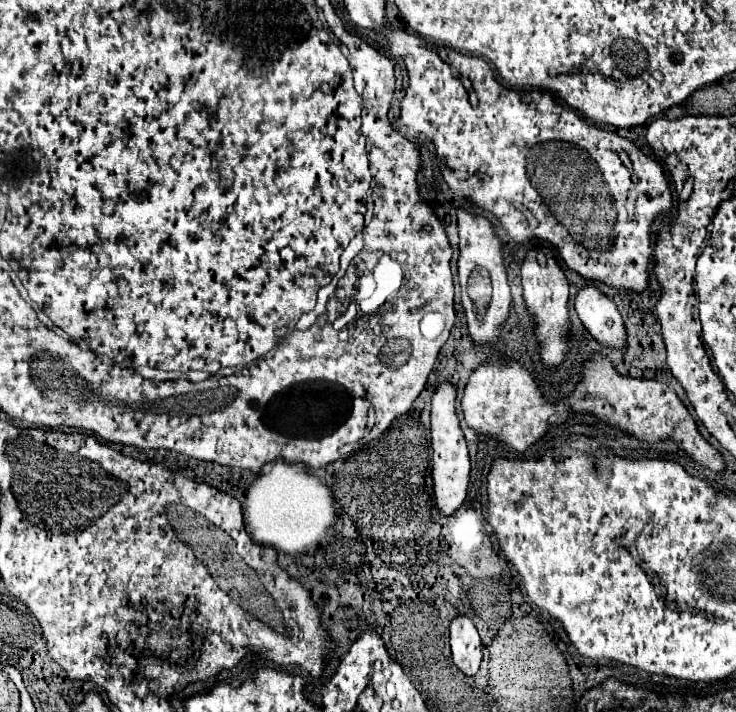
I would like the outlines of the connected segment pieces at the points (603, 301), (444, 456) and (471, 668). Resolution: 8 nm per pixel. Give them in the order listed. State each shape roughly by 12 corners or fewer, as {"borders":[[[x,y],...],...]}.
{"borders":[[[597,287],[577,293],[575,311],[605,347],[625,349],[617,305]],[[455,385],[433,391],[433,495],[445,515],[461,507],[469,451]],[[465,615],[449,623],[453,663],[465,675],[481,665],[481,639]]]}

